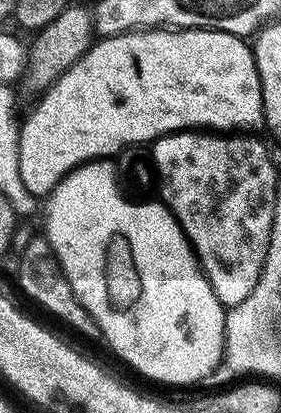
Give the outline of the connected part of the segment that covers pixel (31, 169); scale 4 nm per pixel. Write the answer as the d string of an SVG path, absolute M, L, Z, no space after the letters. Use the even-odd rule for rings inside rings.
M186 27L184 29L142 29L128 31L126 35L110 35L101 37L89 48L89 52L75 65L71 65L57 78L48 91L40 96L37 108L20 124L18 137L19 174L23 183L34 197L47 197L61 183L61 178L70 175L76 167L91 163L95 159L109 159L120 156L127 147L149 145L162 135L172 135L175 131L192 131L204 129L210 133L253 133L265 121L261 82L257 66L253 60L253 48L242 36L232 35L226 31L210 31L208 27Z

